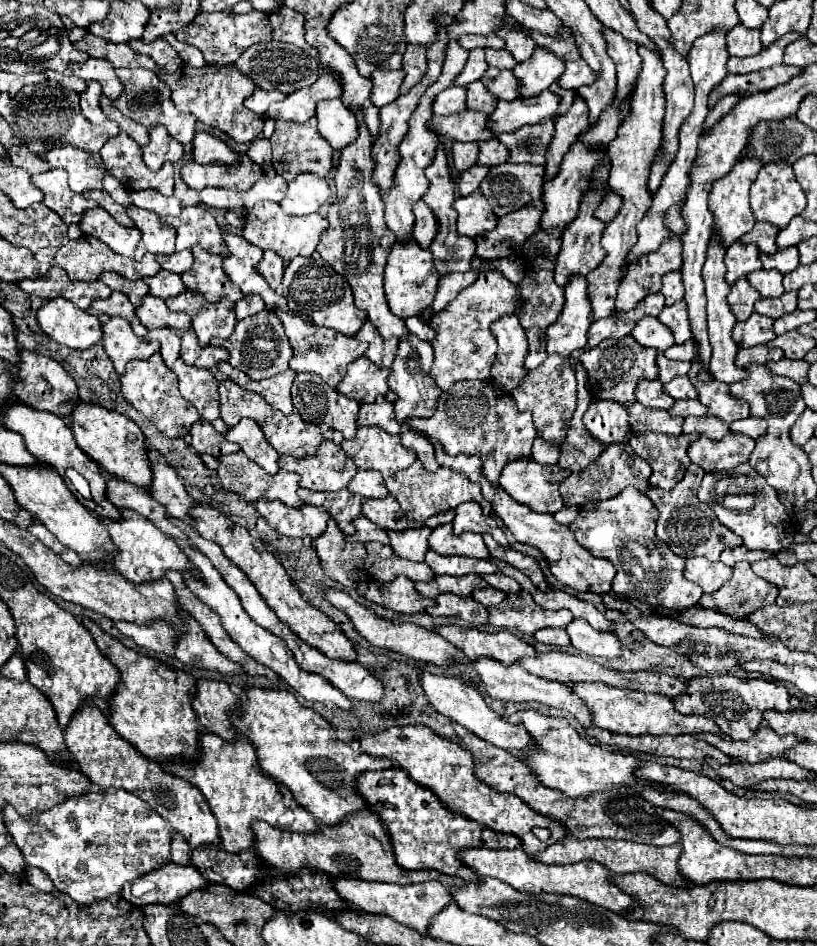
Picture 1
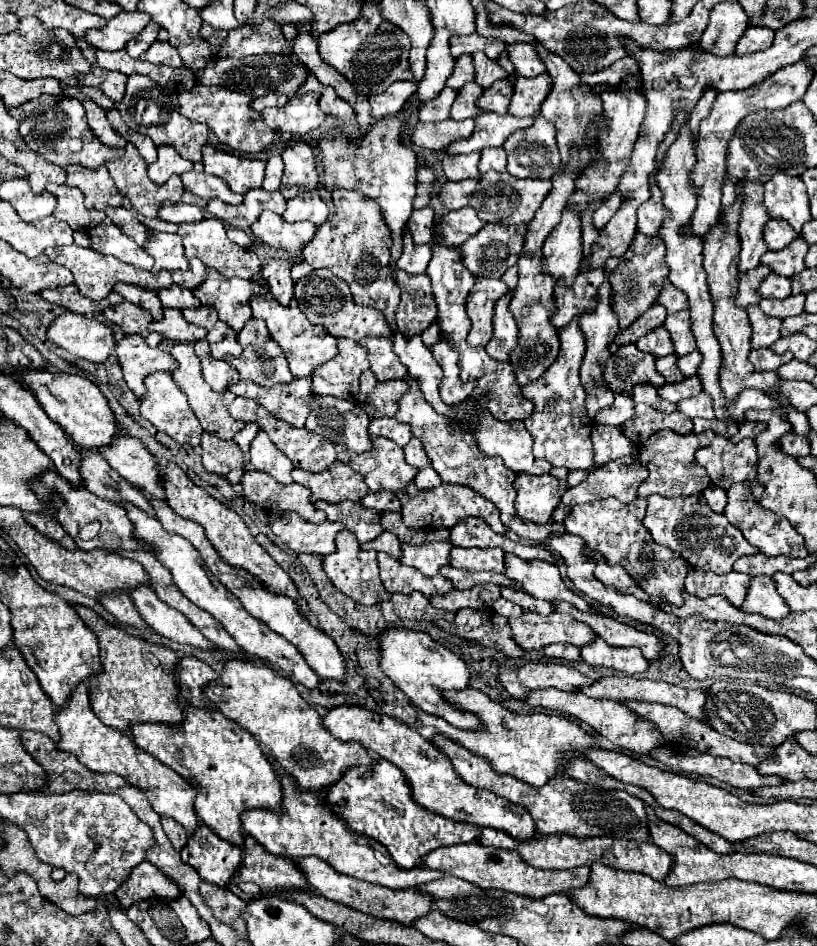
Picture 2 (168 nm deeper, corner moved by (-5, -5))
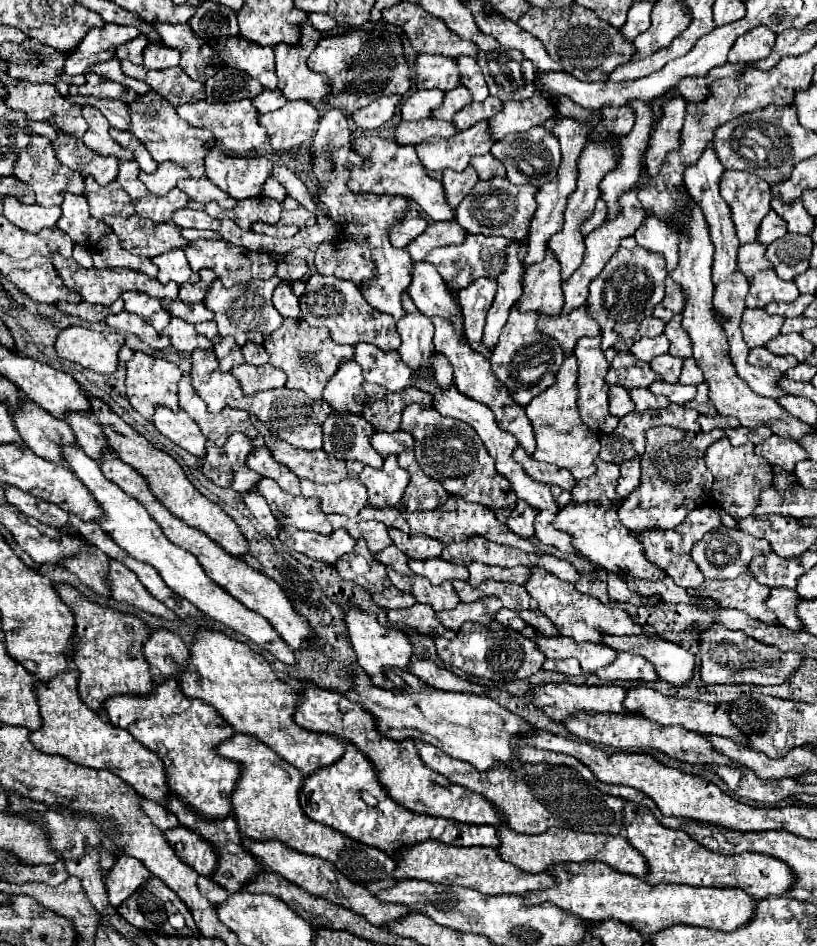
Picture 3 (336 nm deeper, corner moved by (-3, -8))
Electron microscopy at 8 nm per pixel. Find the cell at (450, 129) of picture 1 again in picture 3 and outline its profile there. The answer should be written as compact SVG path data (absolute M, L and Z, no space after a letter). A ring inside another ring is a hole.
M426 118L418 122L400 122L394 132L396 132L396 144L420 144L430 136L450 138L456 134L456 128L452 122Z

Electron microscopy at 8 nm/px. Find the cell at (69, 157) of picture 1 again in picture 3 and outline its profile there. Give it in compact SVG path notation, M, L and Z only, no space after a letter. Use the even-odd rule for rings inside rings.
M86 180L86 198L90 204L90 214L96 220L102 220L104 216L128 218L134 214L130 196L126 196L126 192L116 182L100 186L94 180Z

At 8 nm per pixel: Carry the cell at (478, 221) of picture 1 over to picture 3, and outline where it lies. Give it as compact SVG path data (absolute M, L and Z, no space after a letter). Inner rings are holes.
M448 220L448 222L432 222L428 224L428 228L412 242L406 246L406 250L410 252L414 262L420 262L426 258L426 254L438 246L450 246L450 244L462 244L462 240L466 238L466 232L462 232L462 228L458 228L456 220Z

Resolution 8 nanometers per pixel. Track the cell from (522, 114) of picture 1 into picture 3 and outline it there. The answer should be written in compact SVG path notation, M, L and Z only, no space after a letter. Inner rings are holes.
M478 122L450 138L434 136L416 144L416 156L430 172L442 172L446 168L462 172L472 156L486 154L490 148L492 144L486 136L486 122Z

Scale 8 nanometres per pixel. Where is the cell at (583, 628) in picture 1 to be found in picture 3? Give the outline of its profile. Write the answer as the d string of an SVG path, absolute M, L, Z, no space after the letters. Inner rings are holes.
M622 652L618 656L618 660L614 664L610 664L610 668L600 668L596 672L596 676L602 680L608 680L608 682L616 682L616 680L656 682L658 680L654 666L650 662L646 662L642 656L634 656L630 652Z

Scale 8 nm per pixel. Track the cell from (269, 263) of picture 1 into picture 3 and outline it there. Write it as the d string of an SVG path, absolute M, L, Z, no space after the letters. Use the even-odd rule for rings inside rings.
M280 284L280 286L274 290L272 302L274 302L274 308L276 308L284 318L298 318L298 316L300 316L298 298L294 296L294 292L292 292L292 288L290 288L288 284Z

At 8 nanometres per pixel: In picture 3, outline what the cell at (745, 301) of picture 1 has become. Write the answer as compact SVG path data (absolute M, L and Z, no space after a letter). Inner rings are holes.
M760 242L742 244L738 250L738 268L742 268L748 280L750 276L754 276L754 272L762 268L770 268L770 260L766 260L766 246Z

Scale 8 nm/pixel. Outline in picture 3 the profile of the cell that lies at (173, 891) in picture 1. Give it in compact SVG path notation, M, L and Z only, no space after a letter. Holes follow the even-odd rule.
M116 856L114 866L110 868L110 872L104 874L104 882L106 882L106 890L108 890L108 898L110 904L116 908L118 904L122 904L122 900L126 900L140 884L144 884L150 878L150 872L146 866L142 866L138 860L130 858L130 856Z

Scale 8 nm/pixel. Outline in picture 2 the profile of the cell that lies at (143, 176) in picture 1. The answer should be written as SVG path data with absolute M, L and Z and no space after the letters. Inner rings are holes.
M132 143L126 145L126 153L122 157L110 159L106 167L118 191L122 195L128 195L134 209L146 217L156 217L162 201L180 201L182 197L184 185L178 175L172 175L166 185L156 185L154 181L150 181L150 177L146 175L148 165Z

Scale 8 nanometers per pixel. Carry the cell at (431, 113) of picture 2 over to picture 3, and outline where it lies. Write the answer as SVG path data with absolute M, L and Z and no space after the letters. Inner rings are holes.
M438 90L414 92L412 96L404 98L404 102L400 106L402 120L424 120L424 118L428 118L430 112L442 104L442 96L444 96L444 92L438 92Z

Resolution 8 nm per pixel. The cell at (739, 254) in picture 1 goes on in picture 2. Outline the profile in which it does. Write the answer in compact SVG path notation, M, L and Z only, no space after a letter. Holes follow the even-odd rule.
M740 181L736 189L744 189L744 209L740 217L740 255L738 255L738 271L746 273L760 265L760 257L768 251L762 239L762 227L770 221L768 213L764 213L762 205L762 183Z

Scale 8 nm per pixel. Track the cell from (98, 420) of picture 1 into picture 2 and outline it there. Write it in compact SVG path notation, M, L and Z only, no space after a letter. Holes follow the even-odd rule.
M22 371L22 381L30 387L46 411L46 415L58 423L68 437L80 445L80 449L100 449L102 445L110 445L112 439L118 435L118 425L114 411L110 409L102 391L88 379L80 375L66 375L66 373L50 373L50 371Z

